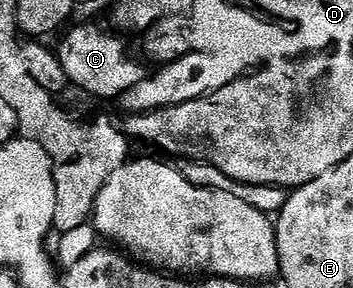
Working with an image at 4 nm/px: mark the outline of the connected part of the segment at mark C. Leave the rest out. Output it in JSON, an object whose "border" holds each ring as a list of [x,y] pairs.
{"border":[[[84,21],[81,27],[76,27],[58,48],[58,56],[66,76],[73,88],[82,87],[86,94],[96,93],[100,99],[119,100],[130,89],[141,83],[146,77],[146,71],[140,68],[140,63],[128,52],[128,47],[111,30],[103,26],[95,27],[95,22]]]}

